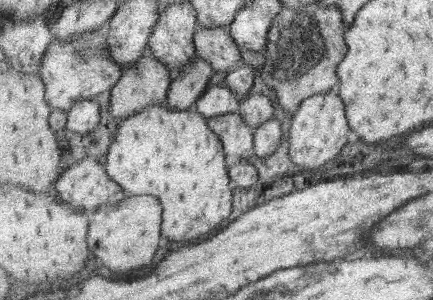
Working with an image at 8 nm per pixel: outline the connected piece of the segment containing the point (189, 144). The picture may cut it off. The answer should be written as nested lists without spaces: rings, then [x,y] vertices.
[[[168,103],[156,104],[154,107],[146,107],[139,112],[136,112],[132,117],[118,122],[118,127],[115,131],[115,140],[108,149],[106,169],[114,181],[117,181],[130,195],[158,195],[162,205],[164,205],[164,227],[162,233],[166,237],[170,237],[172,241],[192,241],[192,239],[200,239],[208,233],[212,233],[214,229],[218,229],[218,225],[230,217],[232,213],[232,199],[234,199],[234,190],[230,189],[229,168],[226,167],[226,155],[223,141],[220,136],[209,126],[209,120],[206,119],[196,109],[190,110],[173,110],[169,108]]]

